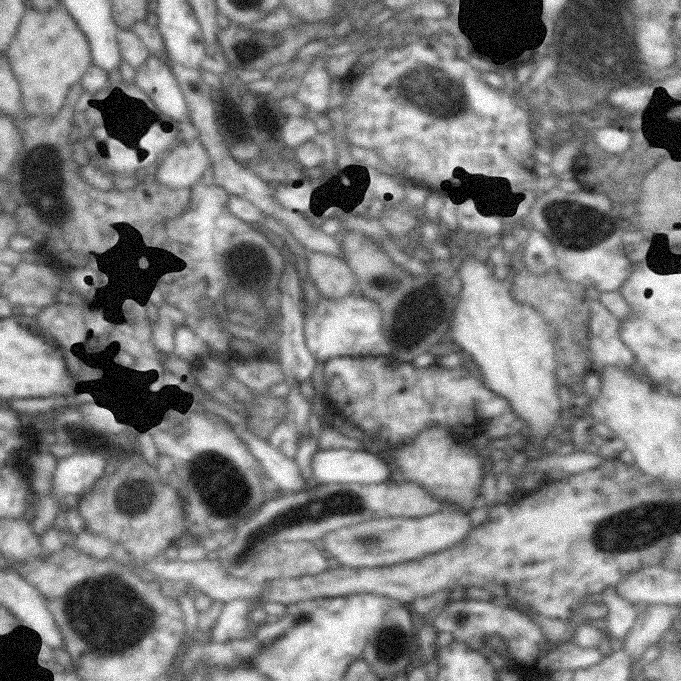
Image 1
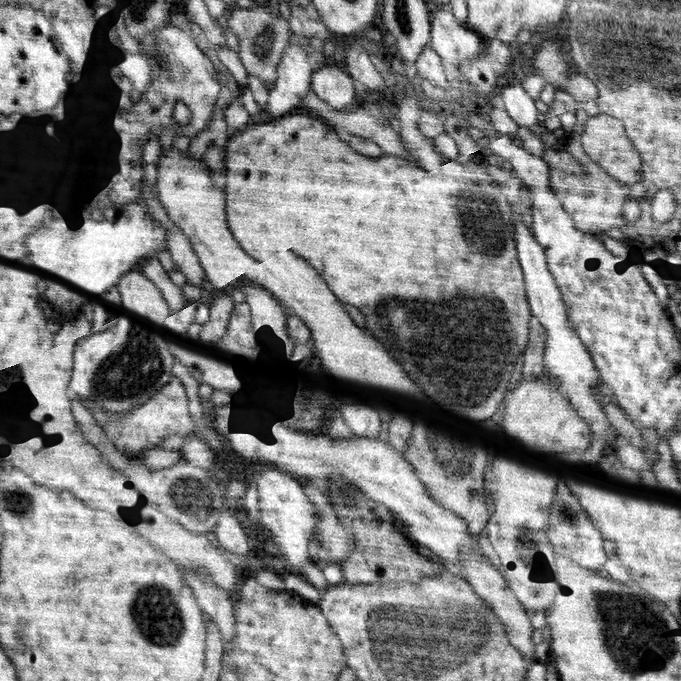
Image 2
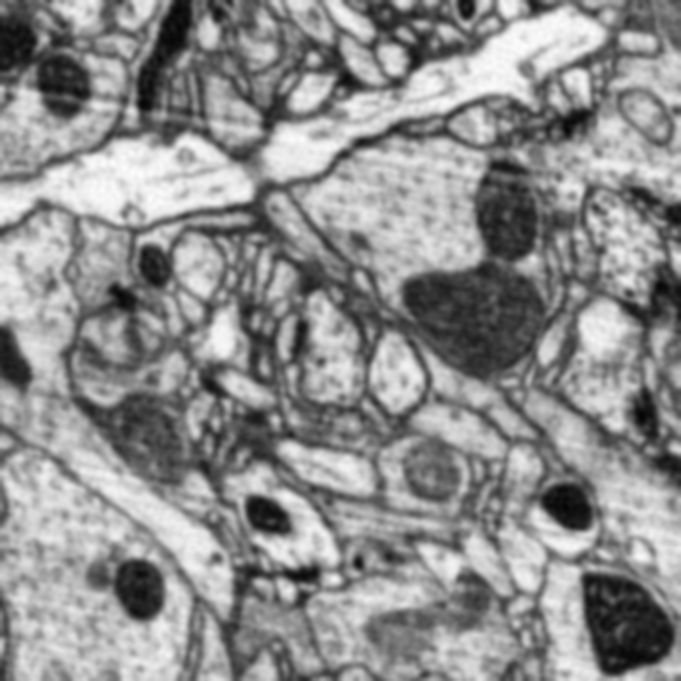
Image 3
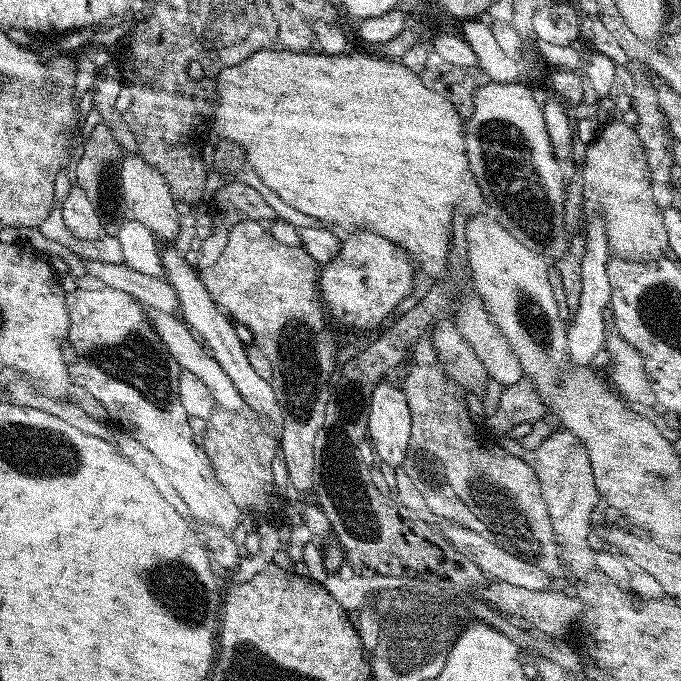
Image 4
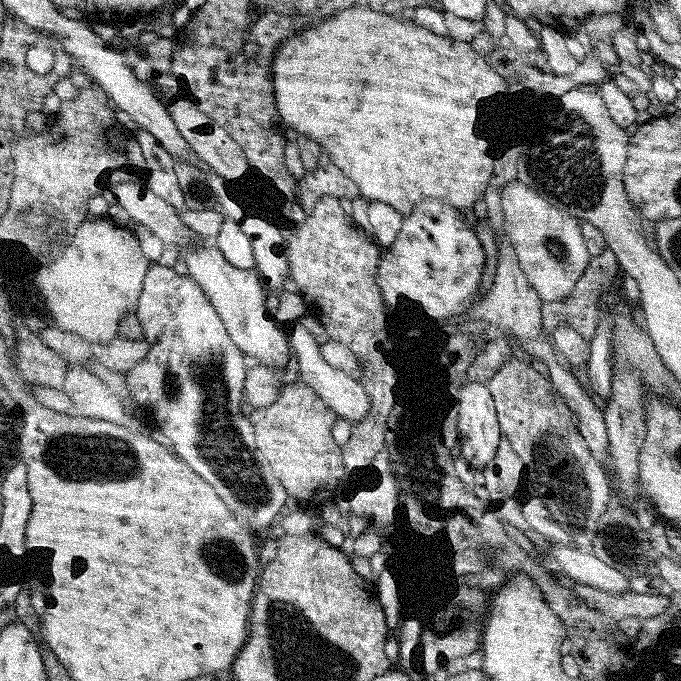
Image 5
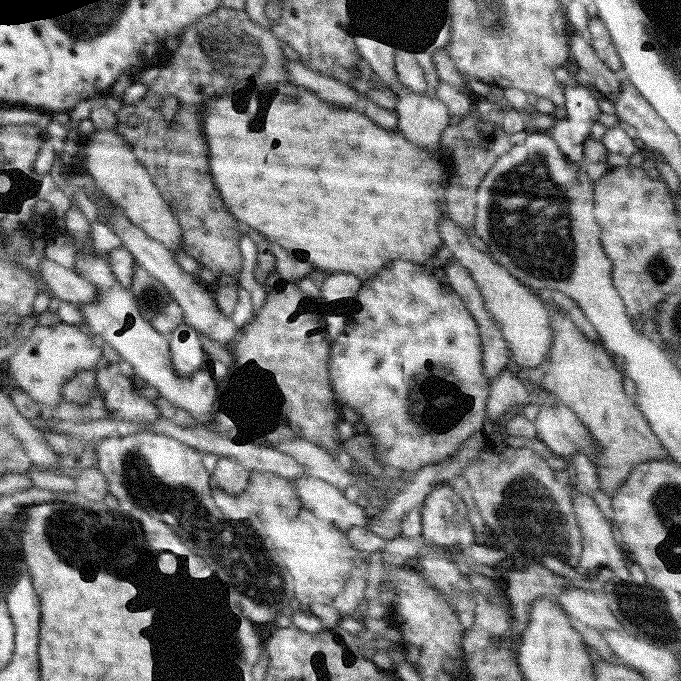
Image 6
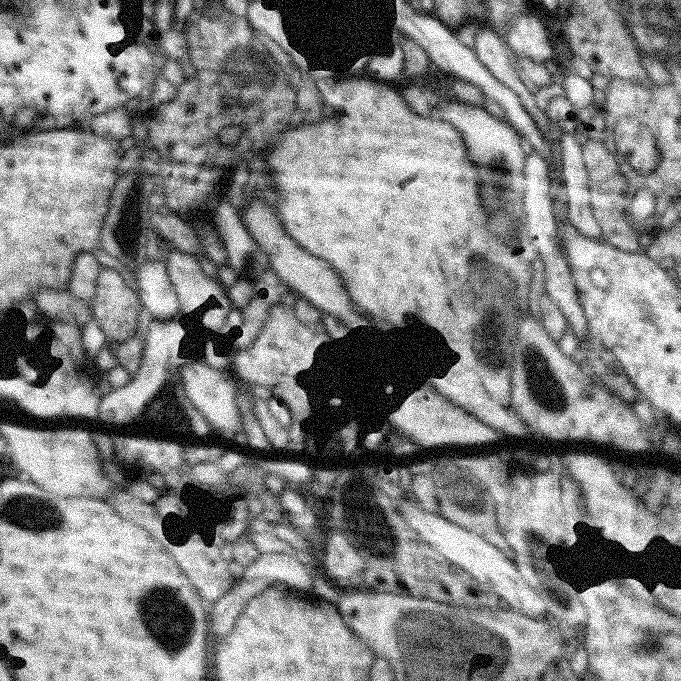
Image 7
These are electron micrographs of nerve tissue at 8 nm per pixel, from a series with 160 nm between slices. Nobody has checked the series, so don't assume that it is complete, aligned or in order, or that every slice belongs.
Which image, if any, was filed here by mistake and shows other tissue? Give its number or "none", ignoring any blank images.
1

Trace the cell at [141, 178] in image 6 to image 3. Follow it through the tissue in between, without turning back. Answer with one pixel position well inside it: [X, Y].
[199, 266]

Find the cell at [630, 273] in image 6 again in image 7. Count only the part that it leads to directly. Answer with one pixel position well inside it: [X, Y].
[607, 189]

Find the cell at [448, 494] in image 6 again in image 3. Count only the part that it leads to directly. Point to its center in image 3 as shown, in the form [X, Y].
[397, 380]

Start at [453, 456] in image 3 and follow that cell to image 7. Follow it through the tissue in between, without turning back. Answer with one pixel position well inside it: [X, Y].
[463, 499]

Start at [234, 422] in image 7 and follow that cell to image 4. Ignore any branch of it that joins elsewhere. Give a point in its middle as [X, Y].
[158, 294]

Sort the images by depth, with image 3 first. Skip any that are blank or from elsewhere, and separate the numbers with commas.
3, 2, 7, 4, 5, 6

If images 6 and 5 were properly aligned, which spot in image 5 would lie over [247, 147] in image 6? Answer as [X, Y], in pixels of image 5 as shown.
[293, 64]

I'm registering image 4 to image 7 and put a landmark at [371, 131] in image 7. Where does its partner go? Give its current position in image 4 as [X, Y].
[367, 103]

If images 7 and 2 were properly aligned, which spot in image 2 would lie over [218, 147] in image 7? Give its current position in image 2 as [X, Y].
[152, 143]

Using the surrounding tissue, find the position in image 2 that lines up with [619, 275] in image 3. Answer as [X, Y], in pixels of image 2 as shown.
[591, 318]

